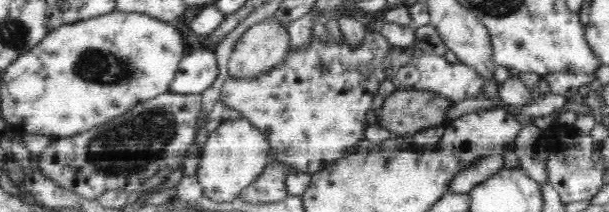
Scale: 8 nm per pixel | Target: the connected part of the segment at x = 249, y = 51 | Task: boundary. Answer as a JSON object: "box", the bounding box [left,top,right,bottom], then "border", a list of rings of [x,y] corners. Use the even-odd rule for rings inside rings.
{"box":[228,18,291,78],"border":[[[266,18],[251,26],[241,36],[232,49],[228,60],[228,76],[235,78],[257,78],[261,73],[271,70],[279,65],[287,56],[291,38],[286,26],[276,18]]]}

